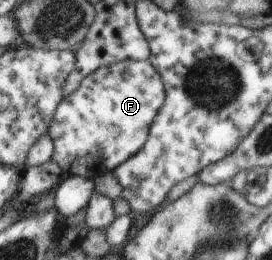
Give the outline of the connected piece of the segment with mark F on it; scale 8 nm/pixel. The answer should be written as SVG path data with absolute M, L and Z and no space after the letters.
M123 60L97 68L95 72L79 82L74 92L63 97L51 120L48 136L54 145L52 161L56 162L66 177L79 176L94 179L105 172L113 171L142 151L155 116L159 113L159 108L162 108L164 100L165 90L161 76L149 60Z

